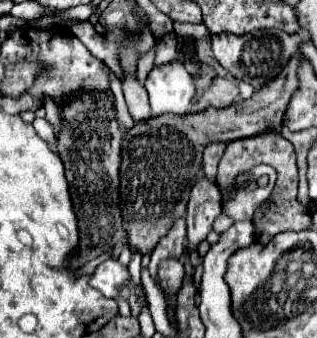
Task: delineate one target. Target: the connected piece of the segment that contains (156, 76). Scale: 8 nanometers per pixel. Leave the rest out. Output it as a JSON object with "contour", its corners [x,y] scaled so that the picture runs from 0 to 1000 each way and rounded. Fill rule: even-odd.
{"contour":[[[530,186],[517,198],[486,198],[461,240],[461,269],[473,281],[479,340],[587,340],[599,305],[618,281],[612,234],[587,216],[574,186]]]}

